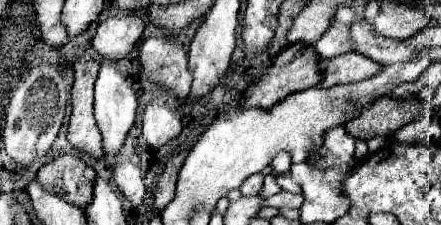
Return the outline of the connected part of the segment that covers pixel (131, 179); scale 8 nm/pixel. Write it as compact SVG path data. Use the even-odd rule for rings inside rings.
M116 164L114 180L118 184L118 190L124 194L124 198L130 200L134 208L138 208L146 194L140 168L136 164Z

